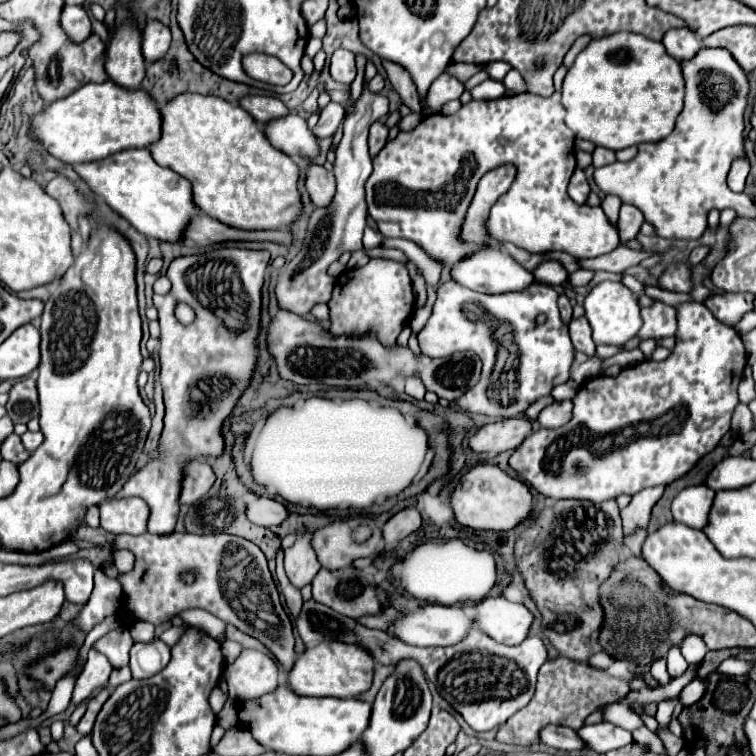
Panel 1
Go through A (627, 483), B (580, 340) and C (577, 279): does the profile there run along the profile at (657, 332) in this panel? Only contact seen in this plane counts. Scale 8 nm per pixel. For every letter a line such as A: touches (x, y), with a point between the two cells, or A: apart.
A: touches (677, 321)
B: apart
C: apart

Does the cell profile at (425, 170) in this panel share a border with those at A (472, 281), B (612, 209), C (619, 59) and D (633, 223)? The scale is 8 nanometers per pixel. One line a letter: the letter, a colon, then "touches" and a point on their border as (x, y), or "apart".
A: touches (464, 256)
B: touches (607, 217)
C: touches (564, 118)
D: touches (618, 237)

